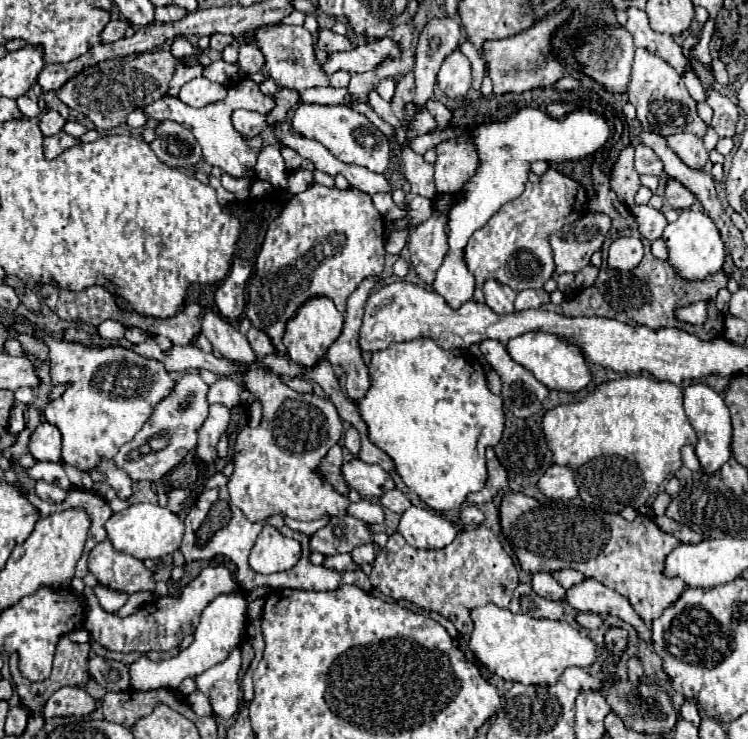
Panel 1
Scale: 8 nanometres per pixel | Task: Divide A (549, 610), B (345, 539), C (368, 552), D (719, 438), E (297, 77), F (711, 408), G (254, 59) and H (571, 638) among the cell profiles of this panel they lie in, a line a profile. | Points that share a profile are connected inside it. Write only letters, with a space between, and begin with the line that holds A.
A
B
C
D F
E
G
H

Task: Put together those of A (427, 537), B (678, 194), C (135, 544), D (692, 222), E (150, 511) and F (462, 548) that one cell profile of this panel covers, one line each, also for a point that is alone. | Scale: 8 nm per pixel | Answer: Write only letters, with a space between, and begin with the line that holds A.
A
B
C E
D
F

